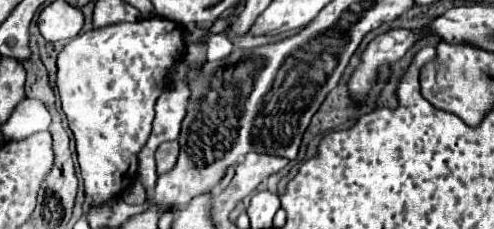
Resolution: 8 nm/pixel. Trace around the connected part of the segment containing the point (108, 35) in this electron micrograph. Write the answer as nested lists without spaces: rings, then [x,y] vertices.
[[[161,17],[143,19],[133,25],[109,25],[105,29],[93,29],[67,41],[63,47],[57,59],[57,89],[63,111],[69,119],[69,127],[77,141],[77,157],[85,183],[85,203],[89,207],[105,205],[133,183],[137,175],[137,153],[141,151],[141,145],[145,145],[145,137],[149,137],[155,101],[167,87],[165,81],[169,75],[169,65],[183,57],[183,49],[185,43],[181,25]]]

